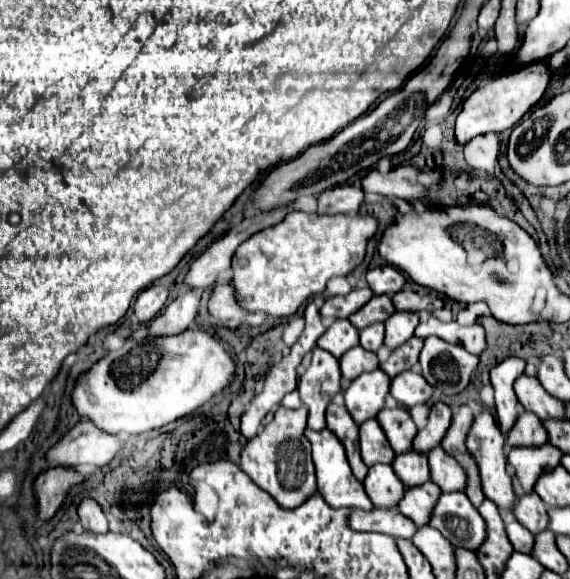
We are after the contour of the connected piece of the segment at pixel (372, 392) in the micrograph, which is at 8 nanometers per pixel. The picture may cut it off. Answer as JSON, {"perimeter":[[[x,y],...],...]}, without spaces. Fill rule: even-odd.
{"perimeter":[[[380,368],[364,372],[356,380],[352,380],[350,388],[344,392],[344,398],[346,398],[346,408],[356,424],[362,424],[364,420],[376,416],[376,412],[384,406],[388,388],[390,388],[390,378]]]}

